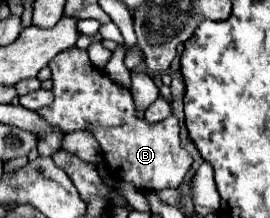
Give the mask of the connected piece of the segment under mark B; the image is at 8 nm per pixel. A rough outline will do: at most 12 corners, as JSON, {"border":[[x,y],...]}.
{"border":[[68,48],[48,64],[64,134],[90,130],[112,174],[142,192],[192,166],[176,118],[150,124],[132,94]]}

